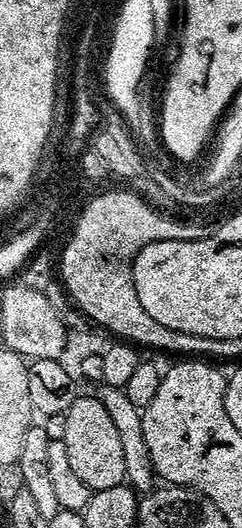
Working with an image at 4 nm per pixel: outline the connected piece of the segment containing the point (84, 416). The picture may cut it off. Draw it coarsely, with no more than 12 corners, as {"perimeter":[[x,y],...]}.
{"perimeter":[[77,395],[64,445],[93,493],[125,483],[106,406]]}

